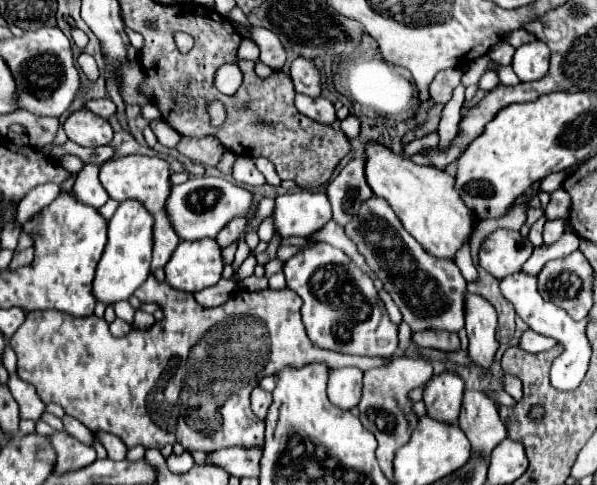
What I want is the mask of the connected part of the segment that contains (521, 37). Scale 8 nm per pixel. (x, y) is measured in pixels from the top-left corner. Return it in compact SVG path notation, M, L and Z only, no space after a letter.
M518 28L518 30L508 32L506 40L508 40L514 48L518 48L518 46L522 46L524 42L530 42L530 40L534 40L534 38L532 38L532 34L526 34L526 32L522 32L522 28Z

